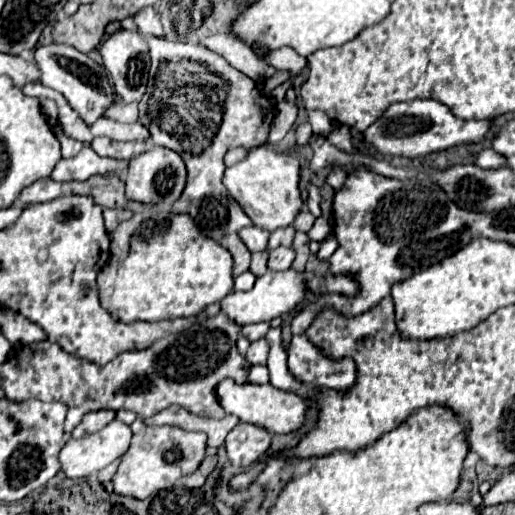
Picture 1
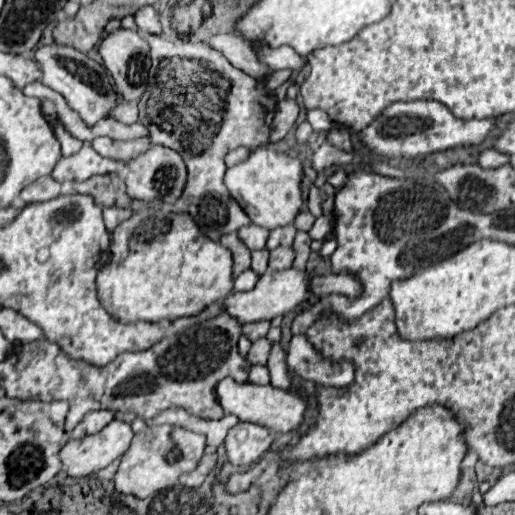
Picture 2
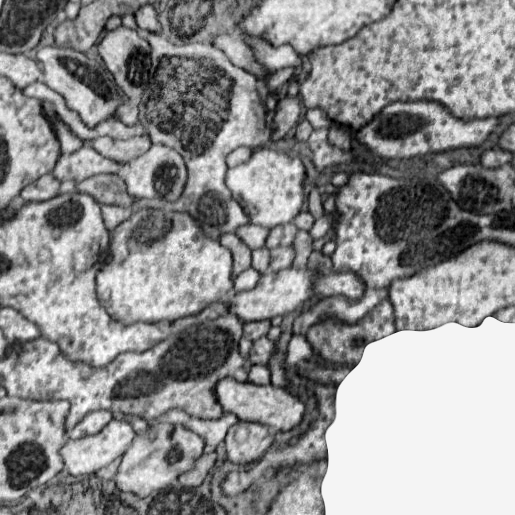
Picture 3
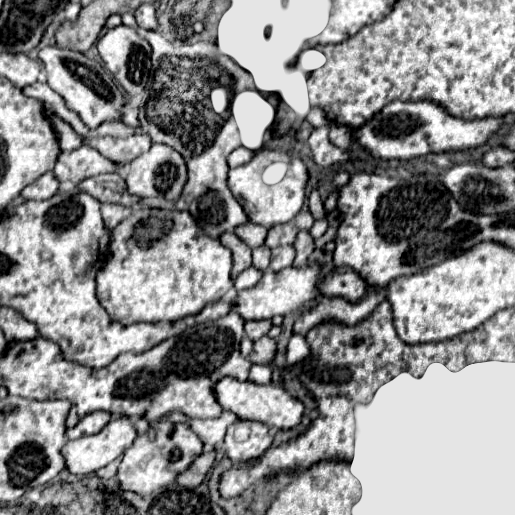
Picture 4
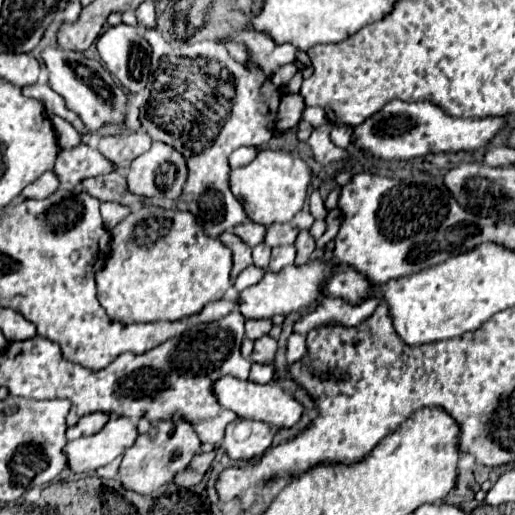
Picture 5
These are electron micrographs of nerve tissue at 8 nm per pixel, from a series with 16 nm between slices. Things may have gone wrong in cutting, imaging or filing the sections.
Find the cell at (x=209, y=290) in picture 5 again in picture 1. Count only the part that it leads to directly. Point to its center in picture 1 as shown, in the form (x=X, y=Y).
(x=161, y=268)

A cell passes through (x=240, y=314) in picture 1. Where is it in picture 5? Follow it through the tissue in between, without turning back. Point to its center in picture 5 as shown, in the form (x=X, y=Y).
(x=293, y=289)

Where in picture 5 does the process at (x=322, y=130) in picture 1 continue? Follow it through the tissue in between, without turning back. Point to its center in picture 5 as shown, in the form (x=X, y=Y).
(x=315, y=115)

